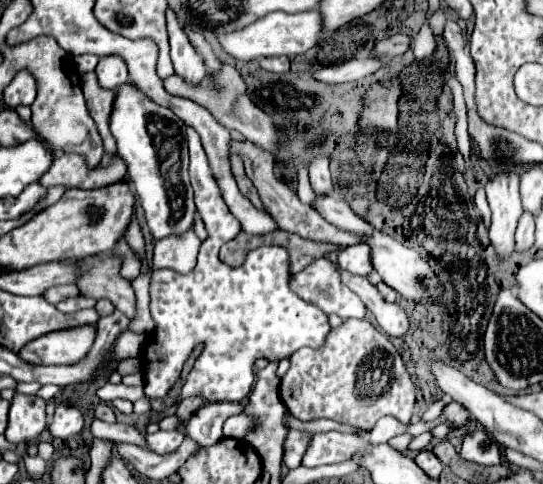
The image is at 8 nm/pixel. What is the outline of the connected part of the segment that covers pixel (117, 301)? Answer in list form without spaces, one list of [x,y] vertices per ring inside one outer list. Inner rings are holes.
[[[113,255],[101,257],[87,257],[79,261],[79,265],[89,265],[89,273],[77,281],[77,287],[83,295],[89,295],[93,299],[109,299],[127,319],[135,319],[135,293],[131,289],[131,283],[121,281],[117,277],[117,261],[113,261]]]

